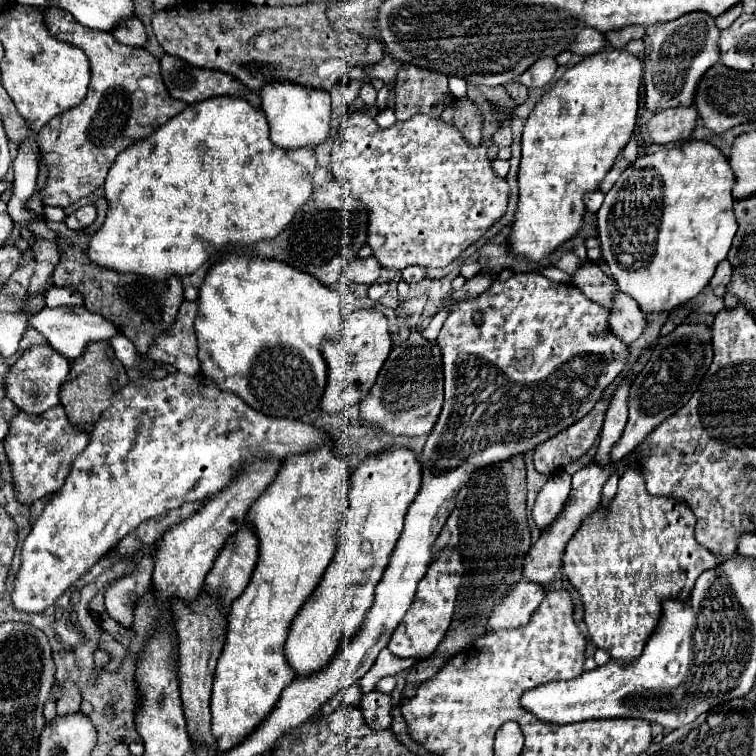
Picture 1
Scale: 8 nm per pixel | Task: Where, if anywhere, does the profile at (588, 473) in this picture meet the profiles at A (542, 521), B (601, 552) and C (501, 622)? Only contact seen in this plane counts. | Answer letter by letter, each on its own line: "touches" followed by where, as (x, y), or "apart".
A: touches (563, 503)
B: touches (574, 534)
C: touches (533, 582)

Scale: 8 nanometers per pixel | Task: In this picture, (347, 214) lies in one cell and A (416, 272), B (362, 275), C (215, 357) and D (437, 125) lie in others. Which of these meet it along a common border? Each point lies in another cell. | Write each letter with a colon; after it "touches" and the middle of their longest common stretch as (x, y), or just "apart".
A: apart
B: touches (345, 267)
C: touches (293, 267)
D: touches (359, 200)

